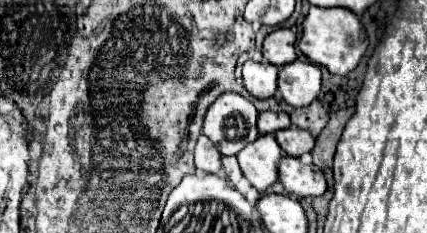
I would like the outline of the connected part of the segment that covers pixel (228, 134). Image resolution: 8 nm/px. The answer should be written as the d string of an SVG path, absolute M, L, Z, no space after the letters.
M222 93L206 111L202 133L212 139L212 143L218 147L222 155L236 155L240 149L244 149L250 141L254 141L260 133L256 129L256 117L258 111L252 101L238 93Z

